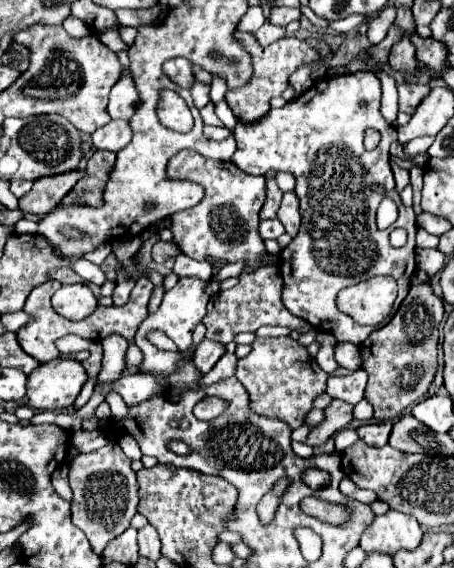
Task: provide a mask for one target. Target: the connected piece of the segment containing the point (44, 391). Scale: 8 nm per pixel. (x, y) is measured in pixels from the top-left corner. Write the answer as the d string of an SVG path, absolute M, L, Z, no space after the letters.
M58 358L40 364L28 376L28 400L34 410L62 410L74 404L88 374L78 360Z

